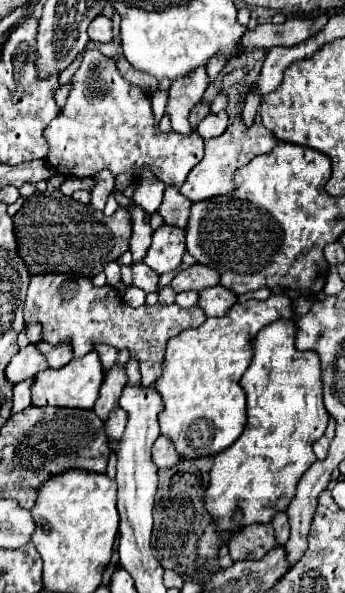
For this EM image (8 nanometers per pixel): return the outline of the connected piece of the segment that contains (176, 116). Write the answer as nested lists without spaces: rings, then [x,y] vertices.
[[[196,69],[192,77],[182,77],[180,81],[172,81],[166,113],[170,115],[174,131],[178,133],[192,131],[192,127],[188,125],[188,111],[202,99],[206,87],[208,87],[206,69]]]

